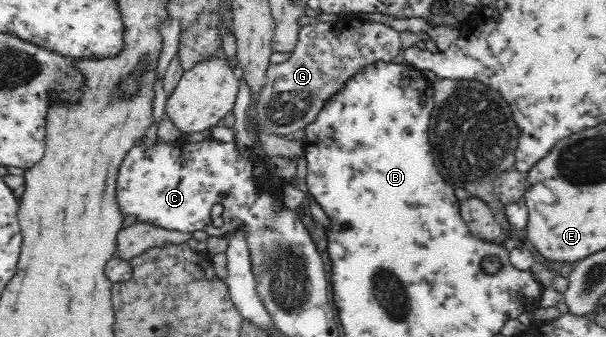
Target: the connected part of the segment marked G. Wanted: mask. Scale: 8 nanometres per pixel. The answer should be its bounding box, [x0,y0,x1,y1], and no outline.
[258,18,404,137]

